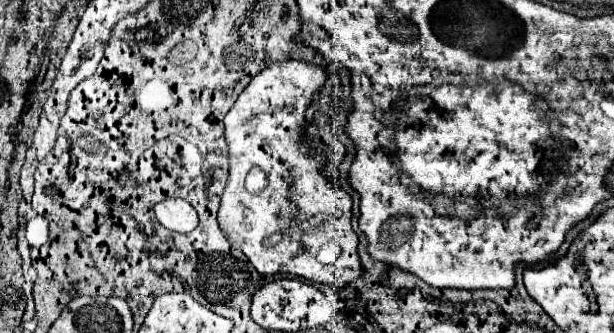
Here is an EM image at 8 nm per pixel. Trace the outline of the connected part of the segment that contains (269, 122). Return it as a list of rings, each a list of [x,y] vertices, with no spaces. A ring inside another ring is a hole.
[[[286,58],[264,68],[240,94],[224,118],[230,174],[220,202],[218,224],[228,242],[242,250],[260,274],[292,274],[298,278],[308,278],[310,282],[326,284],[340,292],[360,278],[364,268],[358,256],[358,234],[350,226],[352,196],[338,188],[328,174],[324,174],[330,154],[336,152],[336,148],[324,142],[308,142],[304,134],[306,110],[312,104],[312,98],[324,88],[326,80],[326,68]]]

